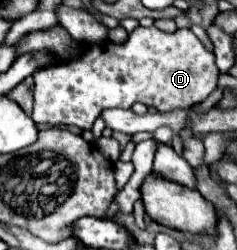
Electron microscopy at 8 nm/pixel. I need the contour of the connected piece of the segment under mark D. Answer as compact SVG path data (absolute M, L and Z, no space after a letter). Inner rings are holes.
M58 24L48 30L28 32L16 44L18 56L32 50L44 50L60 56L60 60L52 66L44 66L34 72L34 122L54 126L72 124L82 130L90 130L94 120L100 116L100 110L130 108L134 102L142 102L158 112L188 110L216 88L220 74L214 54L202 46L190 28L168 34L156 26L138 26L122 44L114 44L110 40L84 44L76 48L76 54L72 54L72 48L74 40Z

